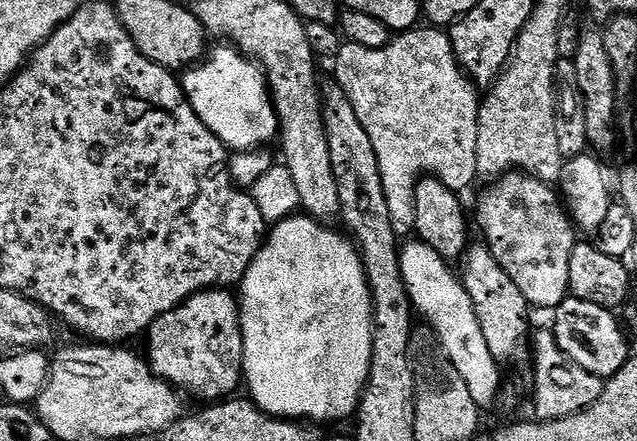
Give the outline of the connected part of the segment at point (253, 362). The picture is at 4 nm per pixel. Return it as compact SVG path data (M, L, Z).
M305 214L289 216L279 224L269 229L263 239L262 249L256 254L252 266L244 274L238 297L238 313L242 323L242 341L244 354L242 355L242 374L244 388L247 388L249 399L254 405L269 416L280 416L299 422L318 422L314 420L342 420L345 416L353 417L358 410L358 401L362 398L362 390L366 386L366 379L370 373L372 362L372 338L374 337L374 299L370 297L370 287L366 281L362 260L358 256L358 249L354 247L353 239L341 231L333 232L333 227L323 226Z

